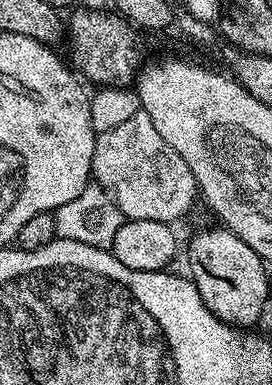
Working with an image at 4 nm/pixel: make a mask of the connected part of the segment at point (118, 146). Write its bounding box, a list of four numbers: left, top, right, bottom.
[92,111,199,224]

